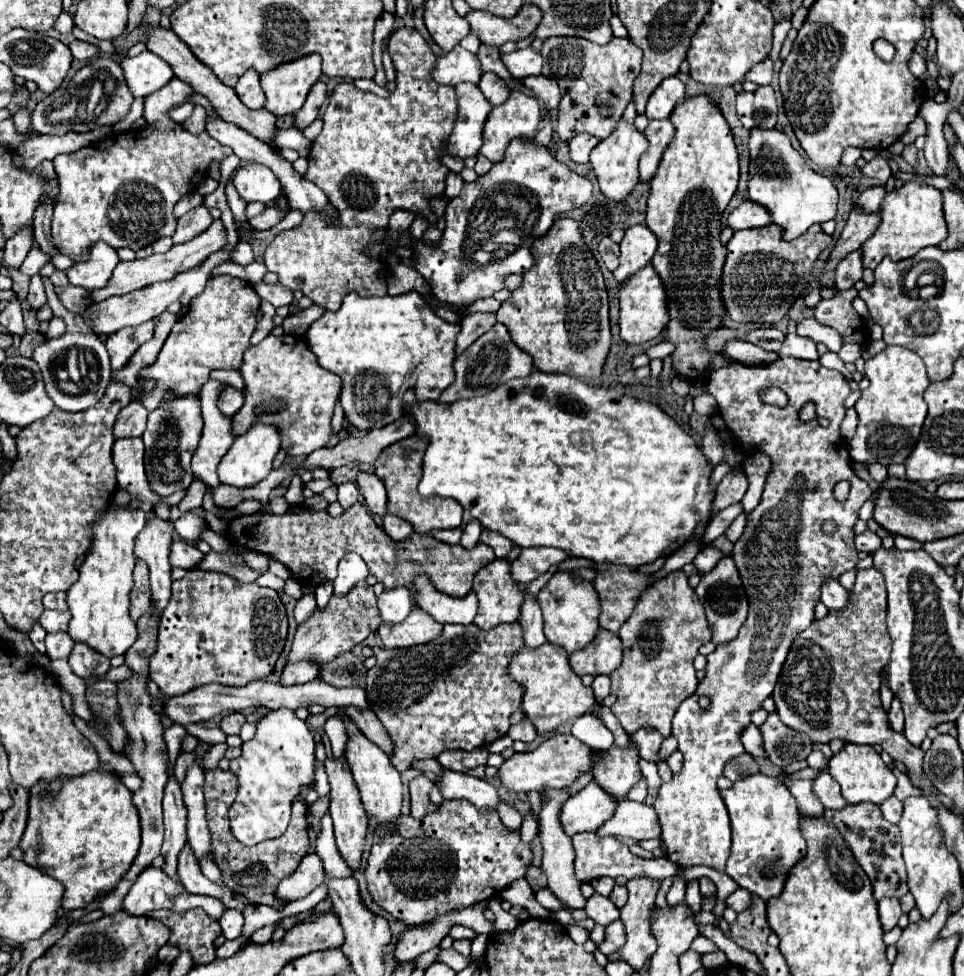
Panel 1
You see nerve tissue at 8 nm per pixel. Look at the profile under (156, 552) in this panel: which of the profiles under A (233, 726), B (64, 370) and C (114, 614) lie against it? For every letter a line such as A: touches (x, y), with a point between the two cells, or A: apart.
A: apart
B: apart
C: touches (136, 537)

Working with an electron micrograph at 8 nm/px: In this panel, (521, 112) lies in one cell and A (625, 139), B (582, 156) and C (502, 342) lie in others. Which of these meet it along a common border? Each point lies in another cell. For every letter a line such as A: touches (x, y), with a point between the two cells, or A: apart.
A: apart
B: apart
C: apart

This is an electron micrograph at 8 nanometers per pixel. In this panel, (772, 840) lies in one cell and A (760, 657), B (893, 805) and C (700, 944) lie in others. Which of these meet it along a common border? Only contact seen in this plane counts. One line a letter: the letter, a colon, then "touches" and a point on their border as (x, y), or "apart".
A: touches (730, 828)
B: apart
C: apart

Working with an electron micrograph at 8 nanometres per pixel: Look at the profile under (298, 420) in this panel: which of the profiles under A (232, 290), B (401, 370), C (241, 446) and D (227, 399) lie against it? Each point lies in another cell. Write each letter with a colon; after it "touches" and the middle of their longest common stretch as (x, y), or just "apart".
A: touches (242, 358)
B: touches (322, 366)
C: touches (265, 423)
D: touches (242, 404)

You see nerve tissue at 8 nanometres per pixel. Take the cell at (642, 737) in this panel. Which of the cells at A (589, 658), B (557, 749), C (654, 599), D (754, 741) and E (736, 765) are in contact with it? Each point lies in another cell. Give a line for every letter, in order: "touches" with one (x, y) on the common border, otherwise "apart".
A: apart
B: apart
C: touches (648, 726)
D: apart
E: apart

